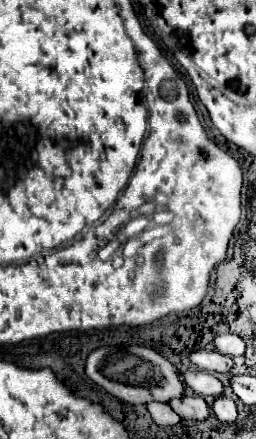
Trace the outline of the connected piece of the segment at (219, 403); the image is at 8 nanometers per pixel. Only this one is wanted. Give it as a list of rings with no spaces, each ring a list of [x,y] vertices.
[[[224,396],[216,398],[216,402],[212,404],[212,412],[216,414],[216,418],[218,418],[220,422],[234,422],[236,416],[238,416],[236,404],[234,404],[232,400],[224,398]]]

